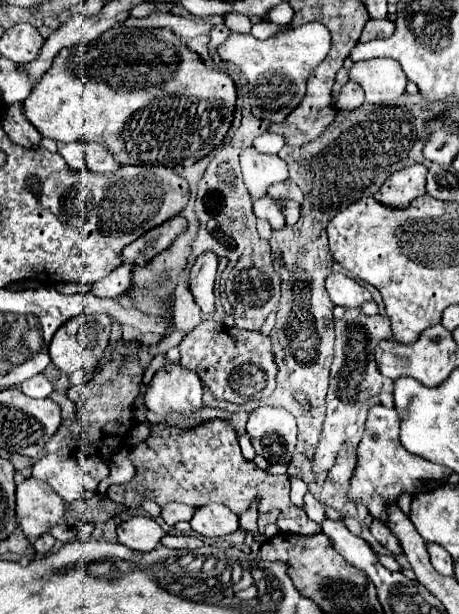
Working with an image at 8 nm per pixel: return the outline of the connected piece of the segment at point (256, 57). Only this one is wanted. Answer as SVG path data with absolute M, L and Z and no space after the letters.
M307 22L267 40L259 40L253 34L231 34L217 48L217 54L221 62L233 64L245 74L251 114L275 124L283 122L303 100L307 78L327 56L329 44L329 30L321 22Z

